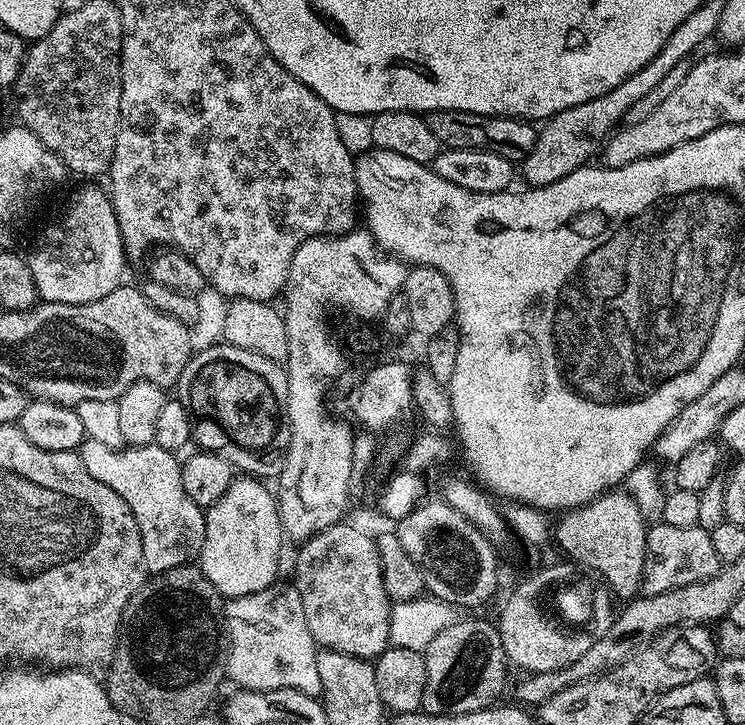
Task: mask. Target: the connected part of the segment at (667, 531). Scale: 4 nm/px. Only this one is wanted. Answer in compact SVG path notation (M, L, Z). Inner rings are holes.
M663 522L653 523L648 530L644 569L640 579L640 592L646 596L666 594L666 590L678 590L678 586L690 586L690 582L708 580L720 571L722 562L710 542L710 532L694 526L670 526Z

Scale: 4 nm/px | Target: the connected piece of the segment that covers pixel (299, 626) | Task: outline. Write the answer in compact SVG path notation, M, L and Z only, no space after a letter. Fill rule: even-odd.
M277 582L254 594L231 597L224 605L226 629L226 676L245 692L293 688L319 697L318 645L306 624L298 590L291 583Z

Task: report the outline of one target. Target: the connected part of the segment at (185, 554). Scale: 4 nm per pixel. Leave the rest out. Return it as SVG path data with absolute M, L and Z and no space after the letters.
M85 438L78 449L90 478L103 482L130 506L142 534L142 558L149 573L192 564L199 557L206 534L205 509L199 508L182 487L181 461L154 442L137 448L111 448Z

